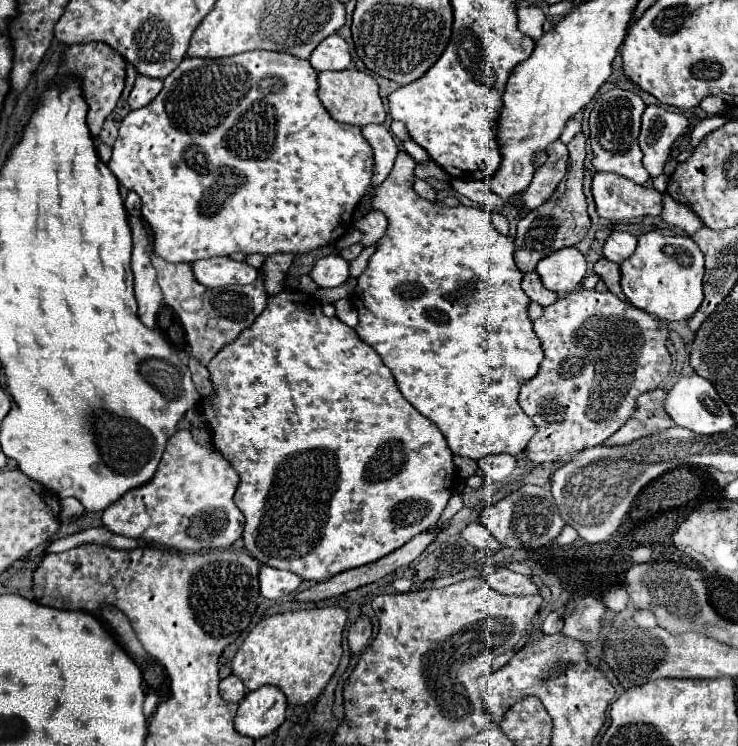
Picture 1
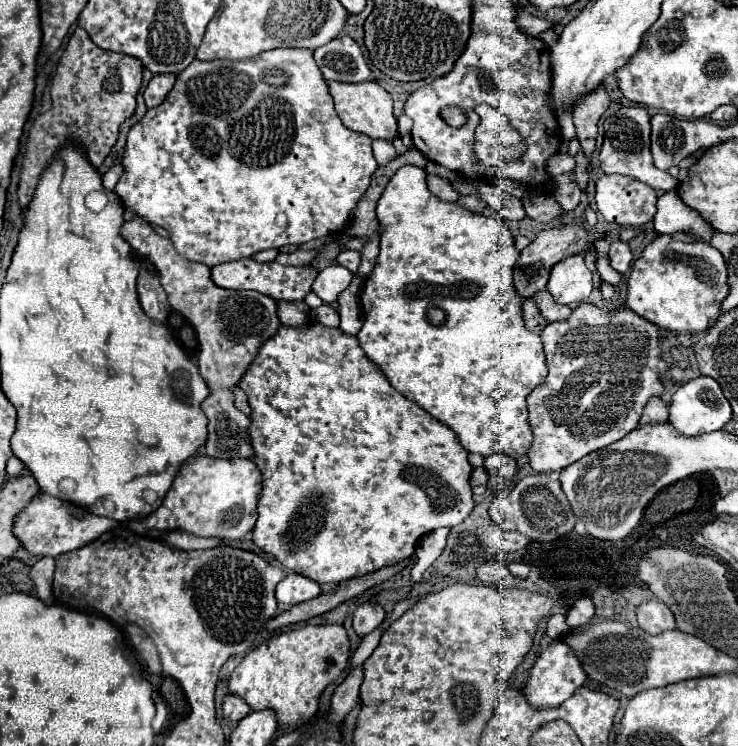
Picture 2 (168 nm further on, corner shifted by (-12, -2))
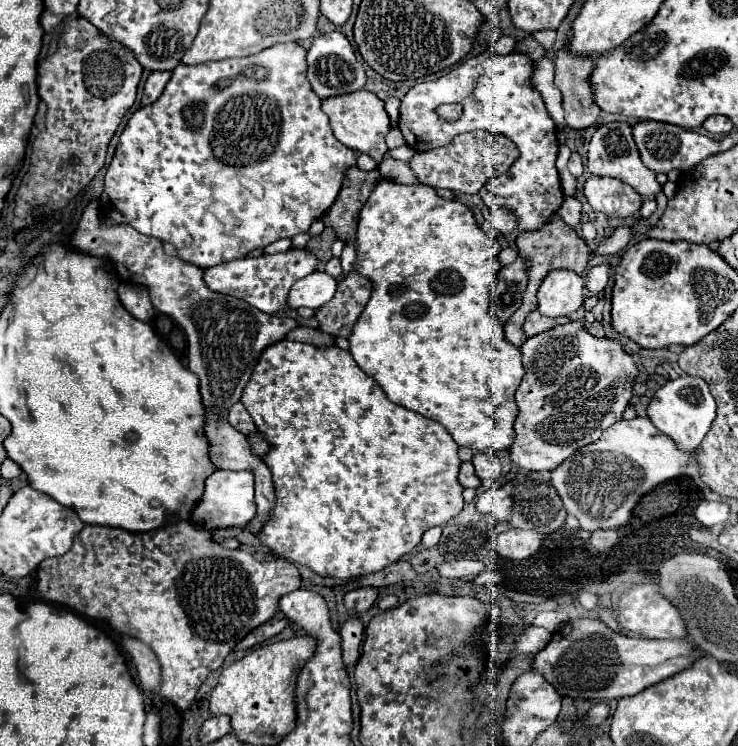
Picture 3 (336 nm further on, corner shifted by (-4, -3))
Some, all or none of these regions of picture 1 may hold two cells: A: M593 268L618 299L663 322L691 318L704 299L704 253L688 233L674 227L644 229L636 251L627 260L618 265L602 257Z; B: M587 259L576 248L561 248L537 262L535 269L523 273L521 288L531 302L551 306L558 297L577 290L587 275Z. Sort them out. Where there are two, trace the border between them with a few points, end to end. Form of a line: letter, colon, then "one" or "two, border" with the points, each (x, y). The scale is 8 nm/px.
A: two, border (619, 265), (619, 283), (627, 300)
B: two, border (535, 268), (541, 282), (559, 295)

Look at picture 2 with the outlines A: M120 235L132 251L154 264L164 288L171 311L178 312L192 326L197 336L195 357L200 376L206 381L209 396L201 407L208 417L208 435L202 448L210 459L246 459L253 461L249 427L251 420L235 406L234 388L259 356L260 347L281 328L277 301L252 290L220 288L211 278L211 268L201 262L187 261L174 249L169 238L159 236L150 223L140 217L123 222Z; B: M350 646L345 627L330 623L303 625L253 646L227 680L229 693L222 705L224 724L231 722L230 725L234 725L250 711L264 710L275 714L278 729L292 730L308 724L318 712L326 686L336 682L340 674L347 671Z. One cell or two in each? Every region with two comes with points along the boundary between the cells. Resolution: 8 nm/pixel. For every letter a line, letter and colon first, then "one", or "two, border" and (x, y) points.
A: one
B: two, border (229, 693), (238, 695), (251, 710)

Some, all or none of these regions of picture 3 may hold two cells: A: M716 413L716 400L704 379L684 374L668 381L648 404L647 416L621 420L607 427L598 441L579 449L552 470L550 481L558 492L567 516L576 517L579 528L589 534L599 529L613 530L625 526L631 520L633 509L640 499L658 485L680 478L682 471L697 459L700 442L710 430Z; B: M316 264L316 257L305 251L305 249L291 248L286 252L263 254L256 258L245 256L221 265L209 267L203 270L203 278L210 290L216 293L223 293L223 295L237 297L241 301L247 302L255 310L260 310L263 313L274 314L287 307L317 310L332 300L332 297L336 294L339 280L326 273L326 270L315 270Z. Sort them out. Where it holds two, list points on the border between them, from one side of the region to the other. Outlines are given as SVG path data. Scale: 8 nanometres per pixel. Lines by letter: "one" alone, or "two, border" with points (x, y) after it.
A: two, border (648, 416), (648, 419), (683, 451), (698, 448)
B: two, border (315, 270), (300, 278), (288, 290), (287, 304), (289, 306)

